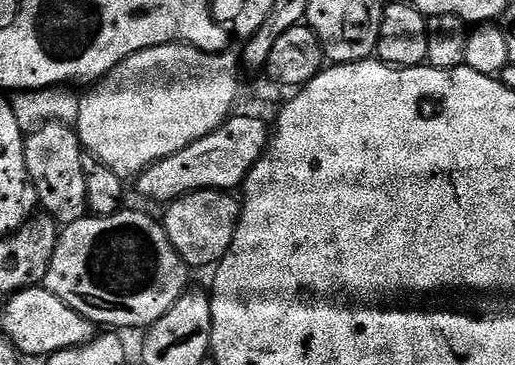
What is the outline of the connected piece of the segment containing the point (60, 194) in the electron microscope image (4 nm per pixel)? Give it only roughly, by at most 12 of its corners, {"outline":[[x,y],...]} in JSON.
{"outline":[[47,123],[25,139],[40,207],[60,225],[87,214],[76,131]]}

